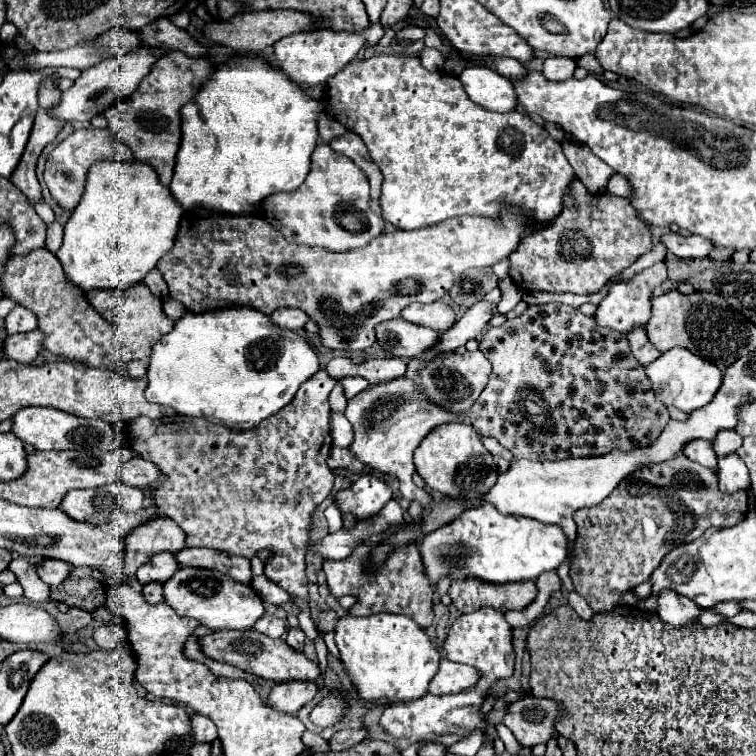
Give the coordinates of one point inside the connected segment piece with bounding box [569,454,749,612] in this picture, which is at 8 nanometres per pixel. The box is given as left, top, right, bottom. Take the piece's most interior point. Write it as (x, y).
(619, 543)

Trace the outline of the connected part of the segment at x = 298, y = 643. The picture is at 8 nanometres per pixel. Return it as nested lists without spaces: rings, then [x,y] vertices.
[[[295,626],[295,628],[289,628],[289,632],[287,632],[287,644],[289,646],[293,646],[293,648],[297,648],[297,650],[301,650],[303,648],[303,640],[305,640],[305,634],[303,634],[303,630],[299,628],[299,626]]]

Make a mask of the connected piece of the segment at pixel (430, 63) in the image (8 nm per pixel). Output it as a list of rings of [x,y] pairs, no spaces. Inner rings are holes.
[[[425,48],[419,58],[421,58],[421,64],[423,64],[427,70],[441,70],[443,64],[445,64],[445,60],[447,60],[445,54],[439,52],[437,48]]]

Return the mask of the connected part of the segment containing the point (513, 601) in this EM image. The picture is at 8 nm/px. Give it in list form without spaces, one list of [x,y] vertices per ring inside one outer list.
[[[463,578],[451,584],[449,594],[461,612],[473,612],[483,606],[507,612],[529,606],[537,596],[537,584],[511,582],[509,586],[493,586],[491,582],[479,582],[477,578]]]

